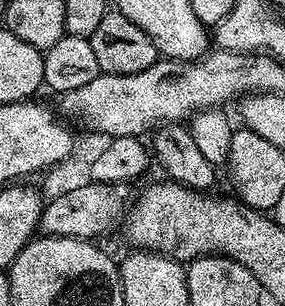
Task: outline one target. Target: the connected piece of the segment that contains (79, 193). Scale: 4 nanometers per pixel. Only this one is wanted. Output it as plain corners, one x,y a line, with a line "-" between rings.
86,181
86,186
73,186
62,194
57,194
53,199
46,201
41,208
42,235
67,236
68,238
83,238
86,240
100,239
100,234
108,232
112,226
120,227
127,211
131,206
131,194
129,198
130,183

